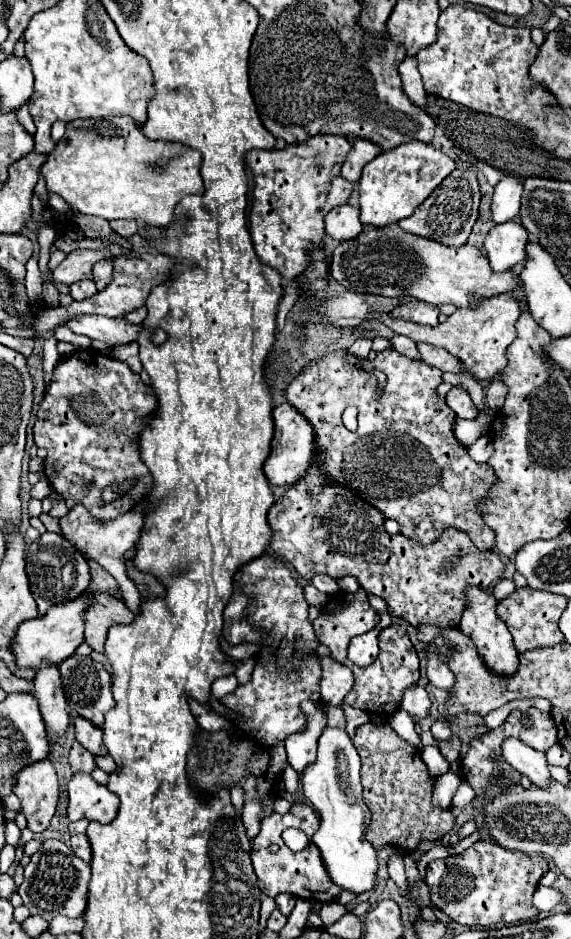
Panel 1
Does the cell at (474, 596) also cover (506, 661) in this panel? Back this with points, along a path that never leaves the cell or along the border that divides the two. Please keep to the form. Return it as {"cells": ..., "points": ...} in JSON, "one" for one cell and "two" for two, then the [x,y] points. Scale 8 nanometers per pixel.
{"cells":"one","points":[[487,637]]}

